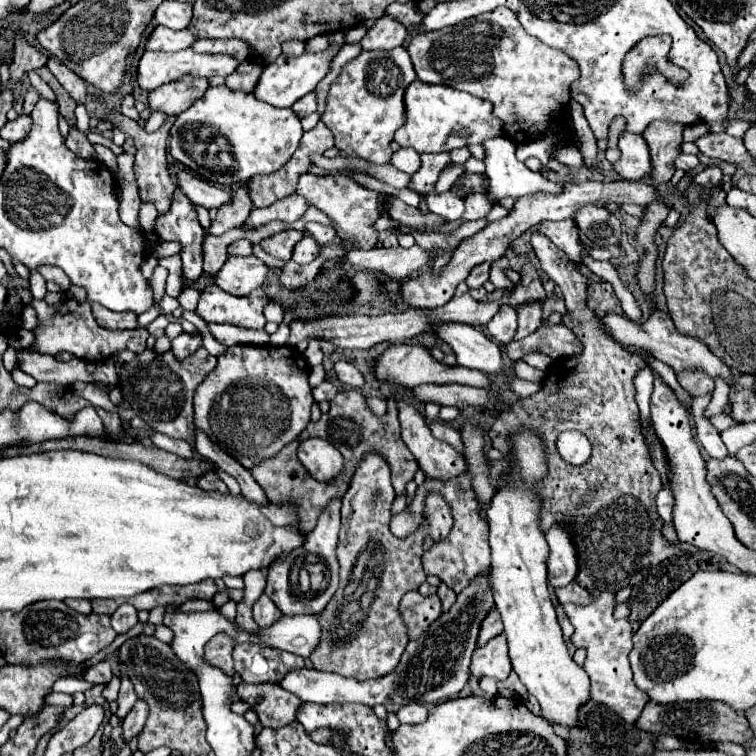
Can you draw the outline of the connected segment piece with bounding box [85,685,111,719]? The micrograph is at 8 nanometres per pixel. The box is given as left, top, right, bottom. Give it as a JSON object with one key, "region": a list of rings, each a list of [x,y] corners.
{"region":[[[95,685],[93,689],[89,689],[85,695],[87,695],[87,703],[89,705],[93,705],[93,703],[99,703],[99,705],[103,705],[105,709],[107,709],[107,719],[111,717],[111,713],[109,713],[109,703],[101,697],[101,691],[105,689],[105,685]]]}

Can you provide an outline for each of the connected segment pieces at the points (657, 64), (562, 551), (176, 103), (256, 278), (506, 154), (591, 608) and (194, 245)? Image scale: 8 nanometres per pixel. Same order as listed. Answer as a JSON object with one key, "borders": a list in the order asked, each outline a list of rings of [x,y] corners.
{"borders":[[[[657,35],[657,37],[643,39],[637,47],[633,47],[633,51],[629,51],[629,55],[625,57],[625,65],[623,65],[625,83],[629,85],[629,89],[637,85],[645,67],[659,69],[673,83],[681,83],[687,77],[685,69],[677,69],[675,65],[669,65],[669,57],[667,57],[669,45],[671,45],[669,37]]],[[[553,525],[545,533],[547,545],[549,545],[549,557],[547,557],[547,573],[549,583],[553,587],[565,587],[577,577],[577,549],[571,541],[569,529],[561,525]]],[[[185,75],[169,85],[161,85],[149,93],[149,109],[163,111],[167,115],[179,115],[189,109],[209,89],[207,77]]],[[[227,257],[225,265],[215,275],[215,285],[223,291],[243,297],[261,287],[269,269],[255,257]]],[[[495,137],[493,141],[485,141],[485,165],[487,165],[487,177],[489,177],[489,193],[487,199],[491,203],[499,203],[505,197],[513,197],[519,199],[523,195],[529,193],[537,193],[537,191],[549,191],[549,193],[561,193],[563,189],[559,185],[553,185],[549,179],[541,177],[541,173],[533,173],[531,169],[527,169],[517,157],[515,157],[515,145],[507,139],[507,137]]],[[[589,589],[593,603],[589,605],[577,605],[577,603],[565,603],[563,609],[571,619],[571,625],[575,627],[575,633],[571,635],[571,643],[575,649],[585,649],[587,659],[583,669],[591,677],[591,697],[593,701],[605,705],[607,709],[613,709],[625,723],[635,723],[641,715],[643,707],[649,701],[649,695],[635,687],[631,679],[631,667],[629,667],[629,651],[631,651],[631,623],[629,619],[615,619],[613,607],[615,607],[615,593]]],[[[177,187],[169,213],[157,217],[157,235],[163,241],[177,241],[183,245],[183,279],[193,283],[203,273],[203,227],[197,221],[195,205]]]]}

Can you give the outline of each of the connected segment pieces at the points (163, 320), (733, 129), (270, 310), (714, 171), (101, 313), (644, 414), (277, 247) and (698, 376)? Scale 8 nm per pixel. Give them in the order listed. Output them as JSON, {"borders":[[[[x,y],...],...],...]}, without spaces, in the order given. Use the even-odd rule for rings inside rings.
{"borders":[[[[159,315],[153,323],[147,325],[147,331],[149,331],[151,335],[155,335],[155,337],[161,337],[161,335],[165,335],[165,327],[167,327],[167,325],[169,325],[167,315]]],[[[727,119],[727,123],[725,123],[725,133],[733,135],[733,137],[743,137],[747,129],[749,129],[749,121],[745,121],[745,119]]],[[[269,301],[267,305],[265,305],[265,319],[267,321],[275,321],[275,323],[281,323],[283,321],[283,309],[281,309],[281,305],[279,303],[275,303],[275,301]]],[[[707,167],[703,171],[699,171],[691,183],[695,185],[705,185],[705,183],[713,183],[713,185],[721,185],[723,181],[723,173],[719,167]]],[[[93,305],[93,315],[103,329],[137,329],[135,313],[113,313],[103,305]]],[[[649,367],[641,369],[641,373],[637,373],[635,387],[637,387],[637,405],[641,411],[641,421],[651,419],[649,401],[651,401],[651,389],[653,389],[653,373]]],[[[281,231],[269,239],[263,239],[261,241],[261,247],[273,255],[275,259],[281,259],[281,261],[289,261],[291,259],[291,253],[293,253],[293,245],[303,237],[301,231]]],[[[701,371],[677,373],[677,381],[679,381],[679,385],[681,385],[685,391],[689,391],[693,397],[713,391],[713,379],[711,379],[707,373],[701,373]]]]}

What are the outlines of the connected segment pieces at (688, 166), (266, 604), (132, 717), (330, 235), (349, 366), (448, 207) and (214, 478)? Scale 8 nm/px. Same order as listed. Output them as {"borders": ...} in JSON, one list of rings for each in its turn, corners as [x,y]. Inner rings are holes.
{"borders":[[[[679,153],[677,159],[675,159],[675,167],[677,169],[683,169],[683,171],[691,171],[699,165],[699,157],[697,155],[685,155],[685,153]]],[[[263,593],[257,603],[253,605],[253,619],[259,627],[269,627],[273,625],[273,621],[277,621],[281,617],[281,611],[273,605],[273,601]]],[[[139,699],[139,701],[135,703],[133,711],[131,711],[131,713],[125,717],[125,721],[123,721],[123,741],[125,741],[125,745],[129,745],[129,741],[143,731],[145,717],[147,717],[145,701]]],[[[307,223],[307,231],[313,235],[313,239],[321,245],[321,243],[333,243],[335,239],[335,229],[329,225],[321,225],[321,223]]],[[[337,361],[335,363],[335,373],[337,373],[337,379],[349,387],[361,387],[365,383],[361,371],[353,365],[353,363],[347,363],[347,361]]],[[[429,191],[429,193],[421,193],[421,197],[425,199],[429,211],[433,211],[449,221],[457,221],[463,215],[463,199],[459,199],[451,191],[447,191],[447,193]]],[[[205,473],[205,475],[201,475],[201,477],[197,479],[197,485],[199,485],[201,489],[205,489],[205,491],[219,491],[219,493],[227,493],[227,491],[229,491],[227,485],[219,479],[217,473]]]]}

